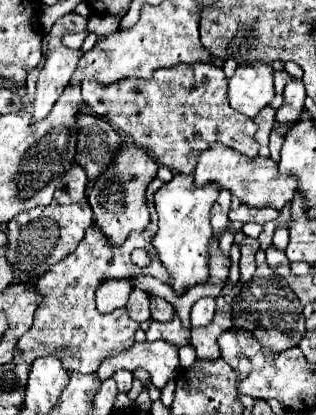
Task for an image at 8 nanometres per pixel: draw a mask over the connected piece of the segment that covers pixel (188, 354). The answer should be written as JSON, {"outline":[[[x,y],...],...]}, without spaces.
{"outline":[[[191,344],[179,348],[179,362],[181,362],[181,368],[189,368],[189,364],[195,360],[195,348]]]}

